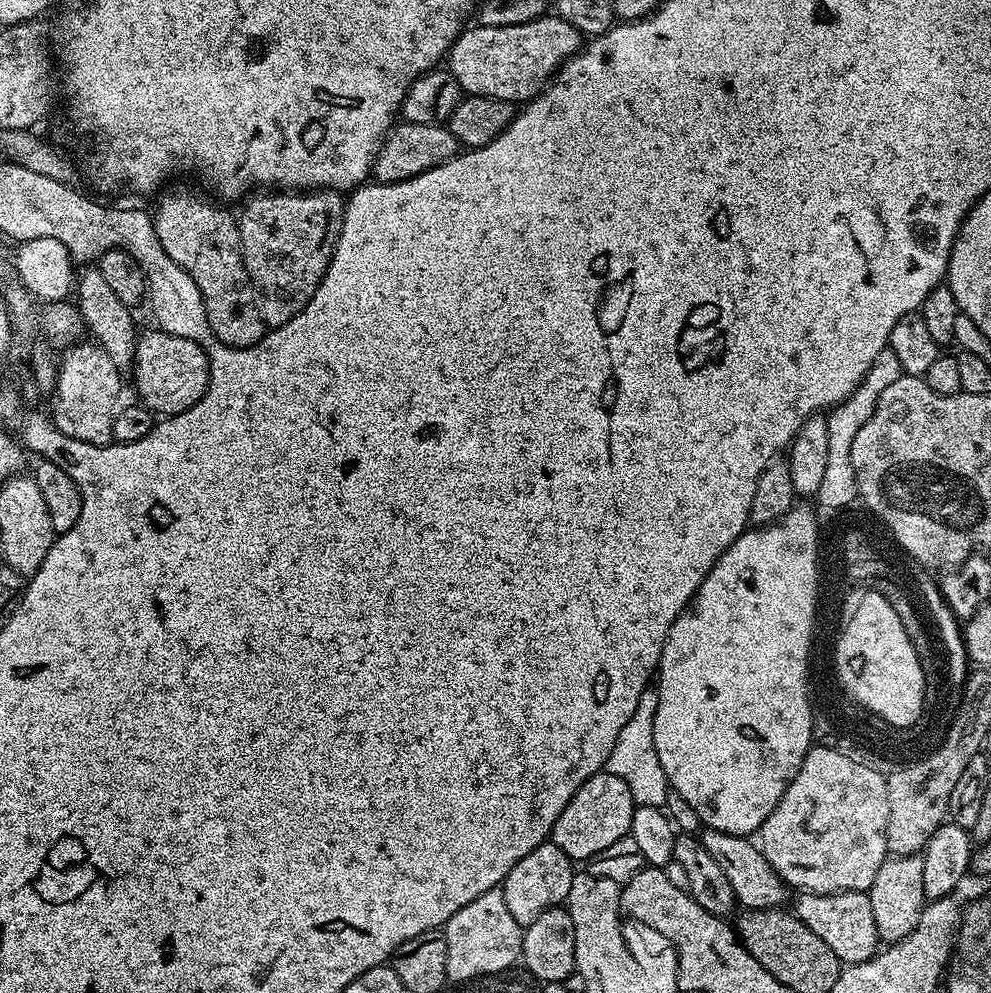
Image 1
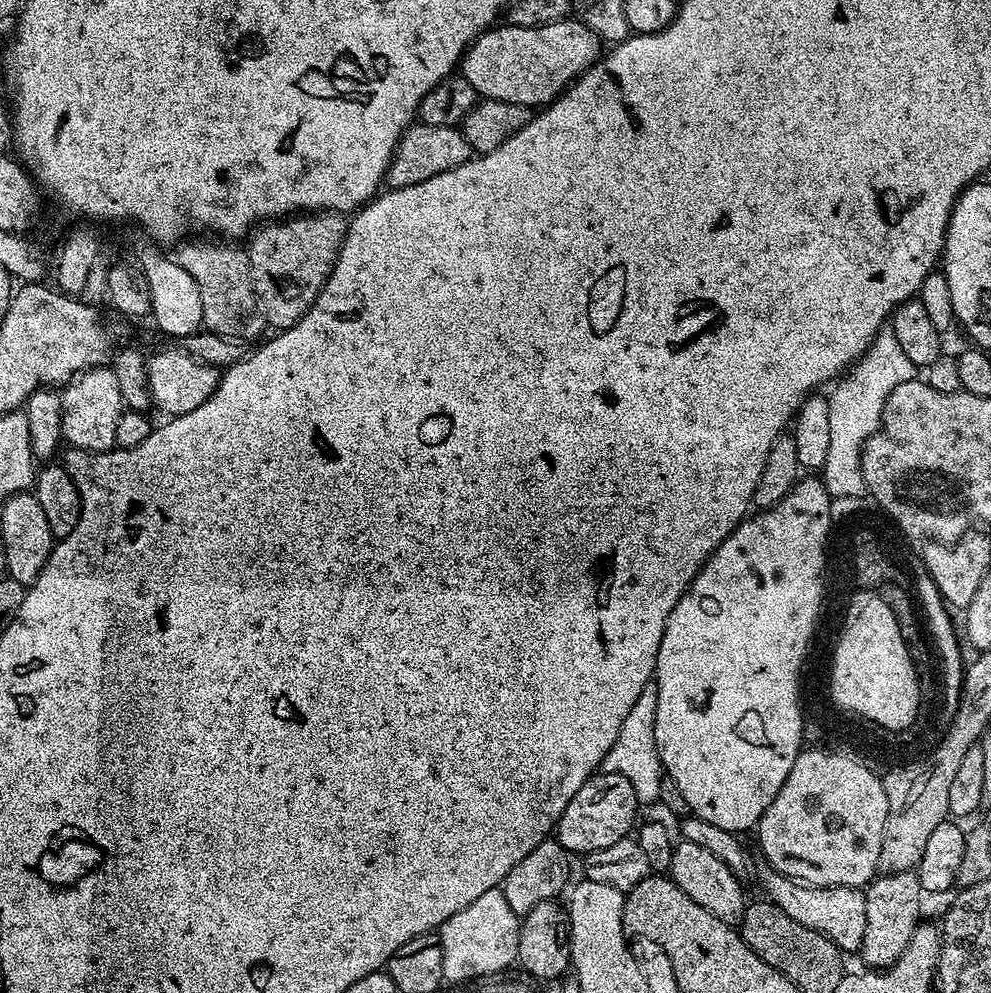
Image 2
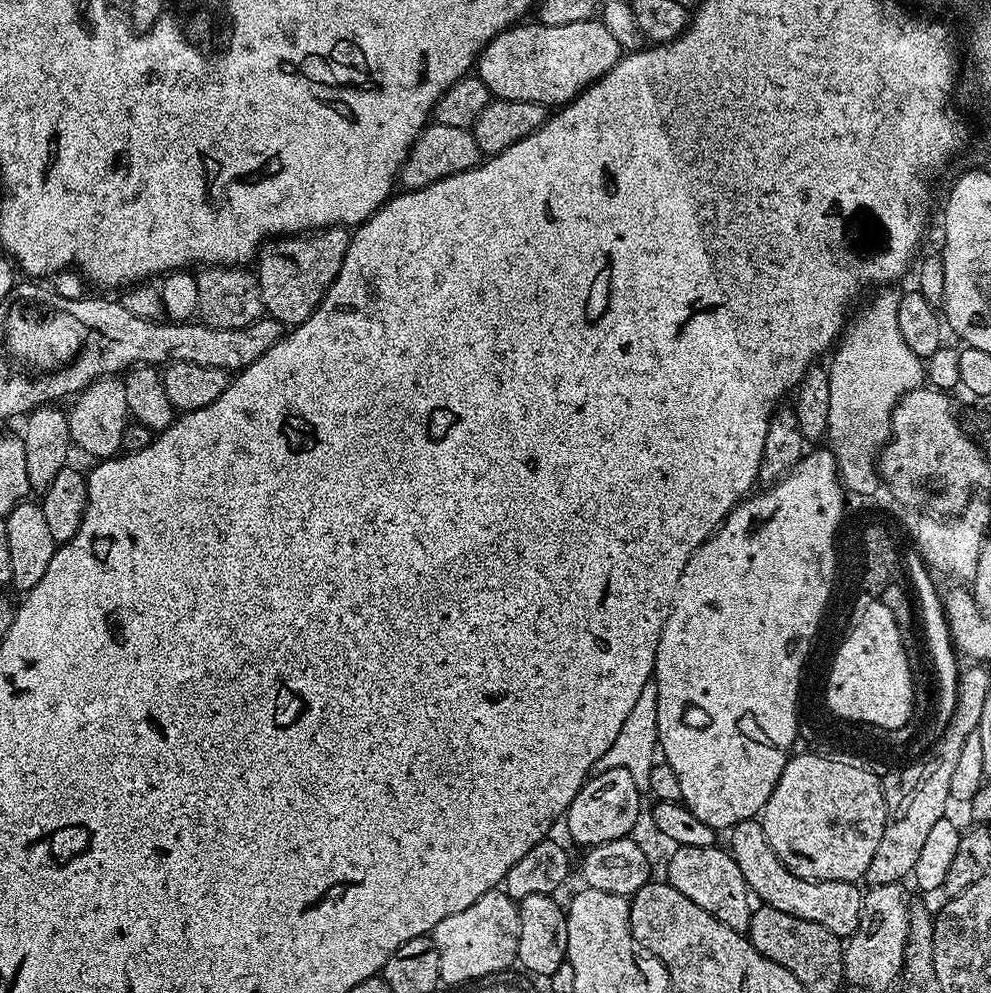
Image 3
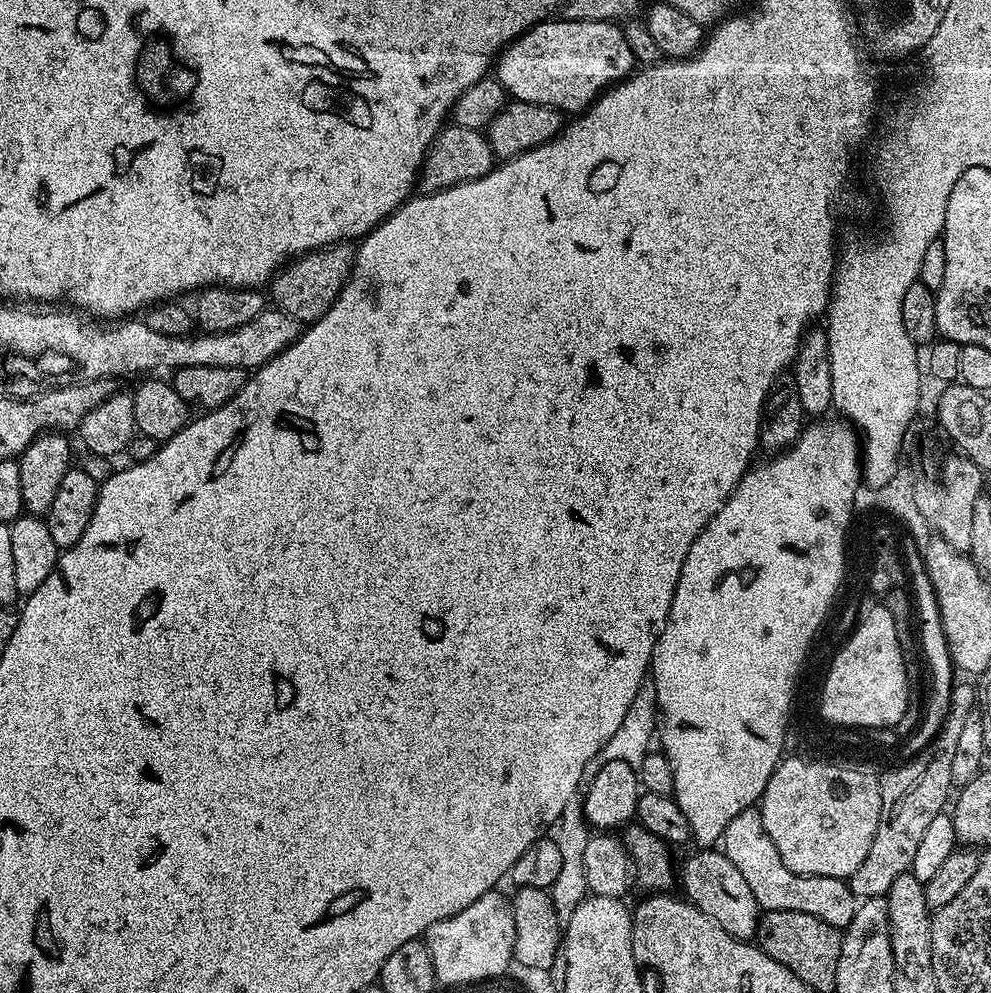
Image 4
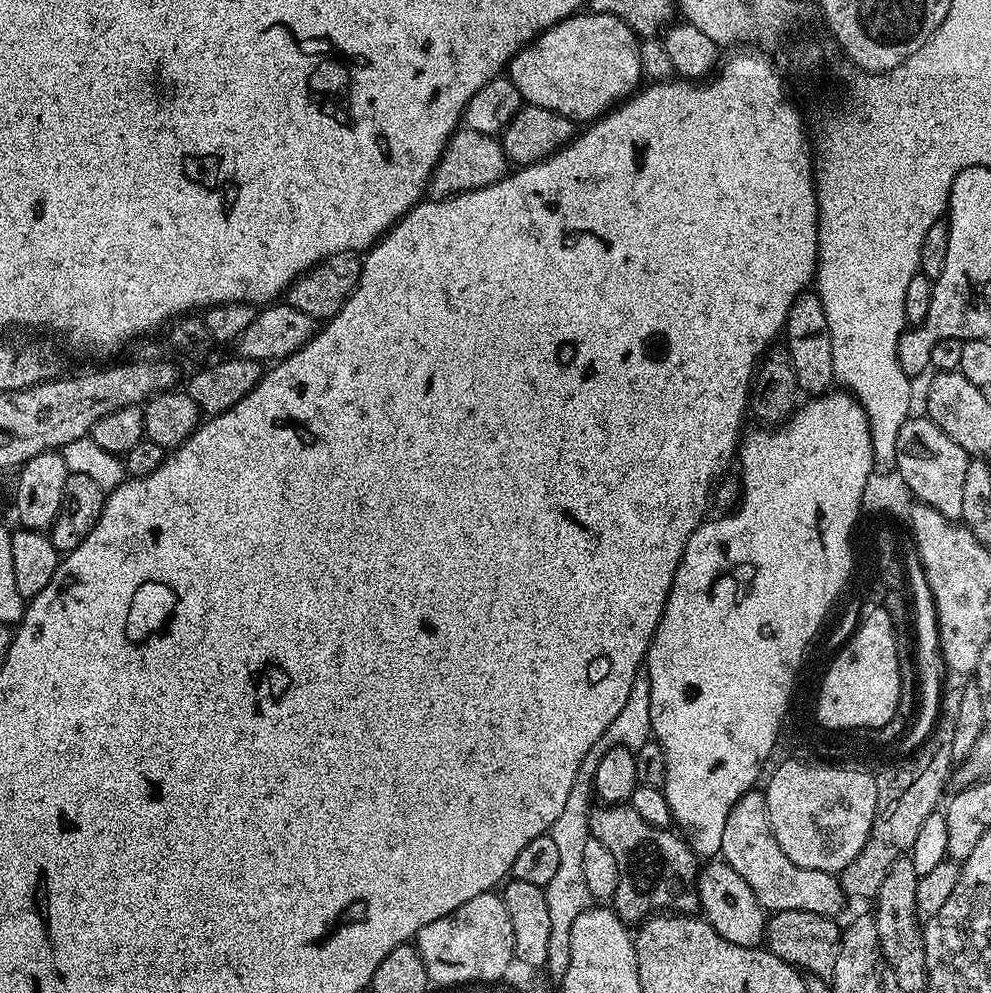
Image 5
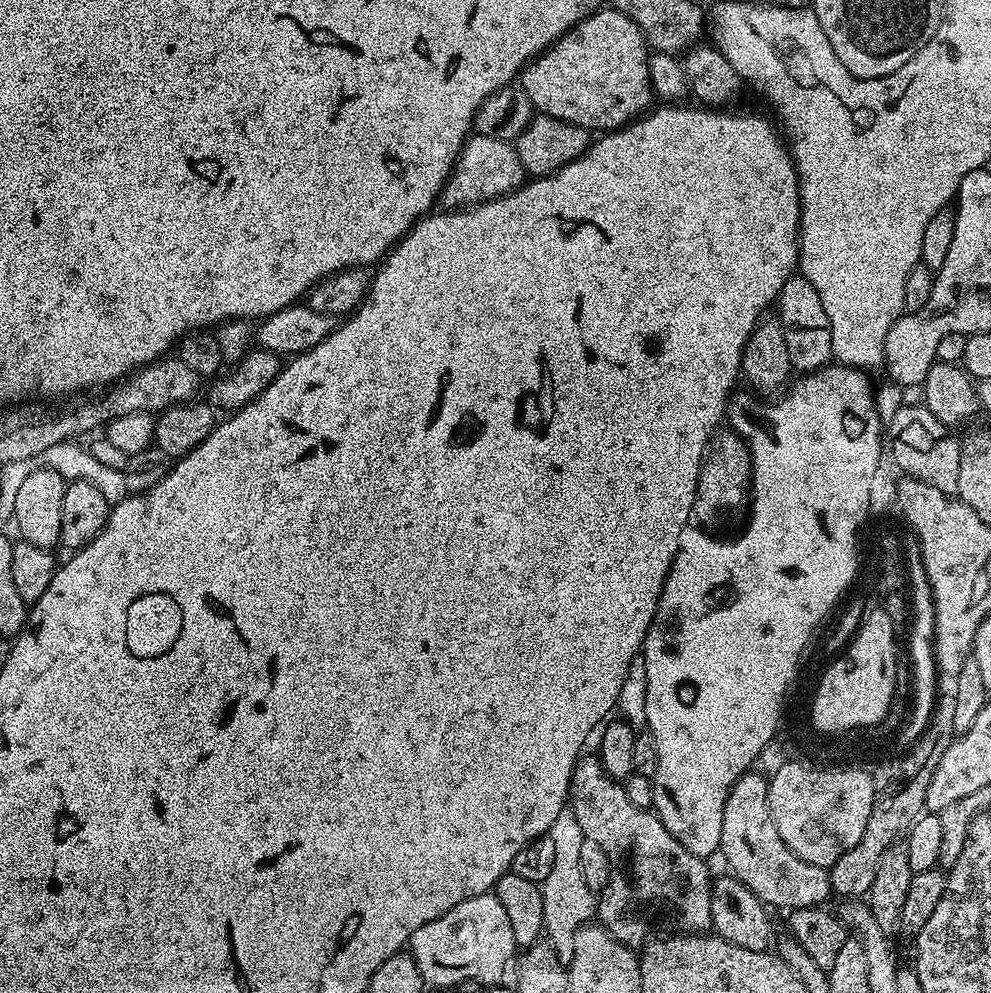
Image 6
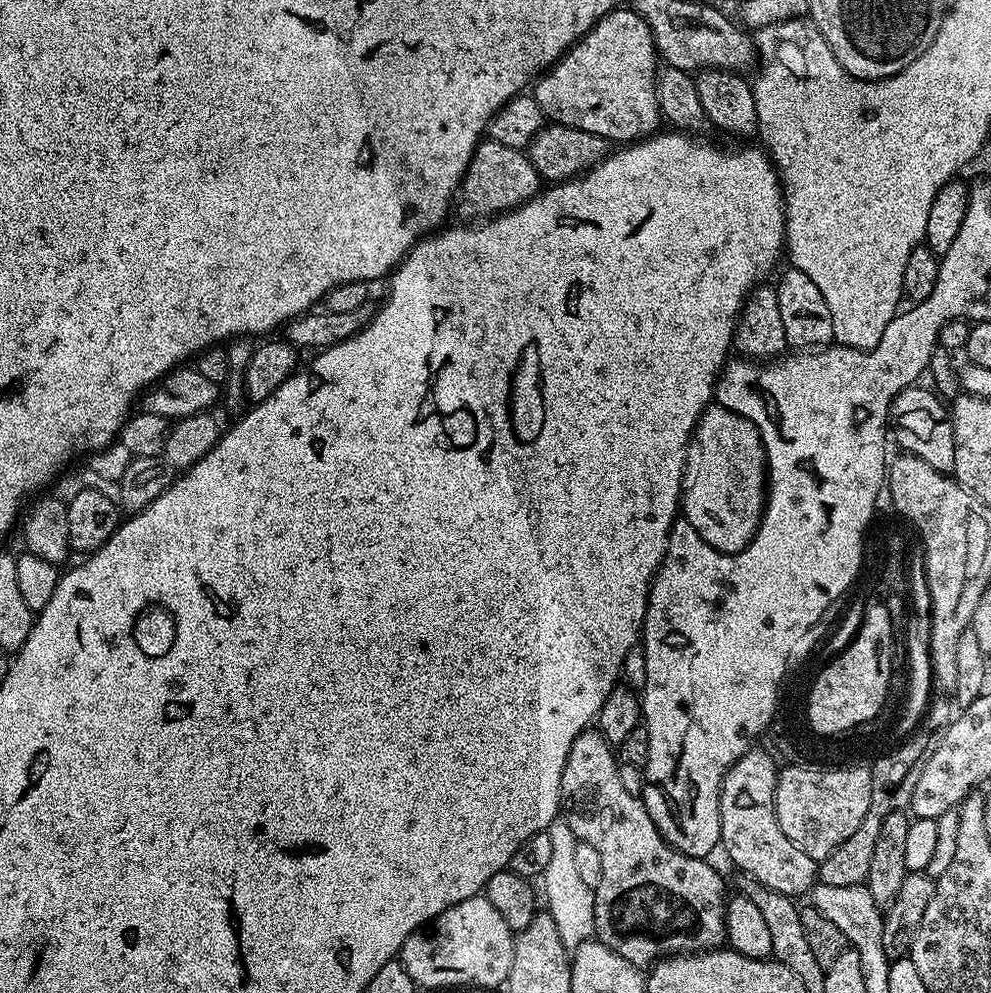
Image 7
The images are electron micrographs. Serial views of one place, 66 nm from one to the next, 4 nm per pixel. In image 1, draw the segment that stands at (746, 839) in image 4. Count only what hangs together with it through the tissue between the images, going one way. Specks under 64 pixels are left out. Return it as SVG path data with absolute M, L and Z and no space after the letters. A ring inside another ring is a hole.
M801 891L796 900L794 915L798 917L834 954L841 965L847 966L871 960L881 943L874 926L874 910L870 910L867 892L806 892Z

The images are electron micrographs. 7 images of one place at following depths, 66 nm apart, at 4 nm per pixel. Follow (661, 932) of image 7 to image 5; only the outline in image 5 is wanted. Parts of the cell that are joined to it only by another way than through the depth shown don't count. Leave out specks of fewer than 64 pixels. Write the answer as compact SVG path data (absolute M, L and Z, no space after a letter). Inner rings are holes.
M627 803L596 807L591 809L588 830L591 839L602 842L602 846L607 846L610 854L614 854L614 862L618 862L618 890L613 894L611 903L620 919L625 922L633 922L632 920L640 922L657 910L667 910L672 914L695 913L698 908L696 899L698 857L689 848L688 843L675 831L650 826L650 822L645 822Z

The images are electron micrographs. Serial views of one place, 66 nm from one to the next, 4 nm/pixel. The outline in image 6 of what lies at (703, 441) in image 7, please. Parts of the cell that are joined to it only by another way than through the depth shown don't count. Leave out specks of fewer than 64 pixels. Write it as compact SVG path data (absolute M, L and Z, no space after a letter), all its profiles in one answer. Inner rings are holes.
M719 433L701 464L693 517L703 526L716 530L720 524L743 517L747 509L752 482L752 456L748 444L737 433Z

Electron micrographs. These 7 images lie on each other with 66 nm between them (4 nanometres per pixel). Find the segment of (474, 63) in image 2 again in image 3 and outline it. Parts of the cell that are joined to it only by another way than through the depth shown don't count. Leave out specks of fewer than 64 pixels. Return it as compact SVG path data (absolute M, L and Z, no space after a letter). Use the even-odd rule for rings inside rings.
M593 18L582 22L570 22L570 26L546 26L539 22L521 22L498 34L483 48L474 65L475 75L486 82L489 93L498 100L534 102L545 106L571 104L575 96L614 67L622 55L618 38L606 30L603 19Z

